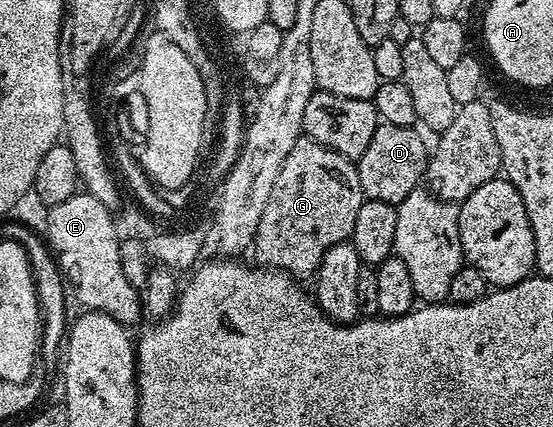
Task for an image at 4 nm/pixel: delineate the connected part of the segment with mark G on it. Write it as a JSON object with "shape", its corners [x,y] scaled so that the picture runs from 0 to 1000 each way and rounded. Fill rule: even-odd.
{"shape":[[[544,321],[517,358],[495,443],[488,443],[488,471],[474,489],[459,571],[461,614],[530,649],[570,646],[586,595],[604,574],[635,562],[658,471],[646,384],[590,340],[575,340],[575,330]]]}

